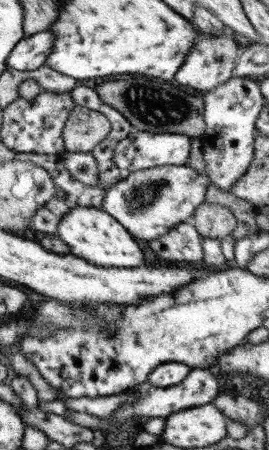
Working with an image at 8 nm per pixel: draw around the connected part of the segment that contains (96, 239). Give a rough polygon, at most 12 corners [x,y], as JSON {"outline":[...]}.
{"outline":[[67,210],[56,233],[97,267],[137,267],[138,242],[106,211]]}

